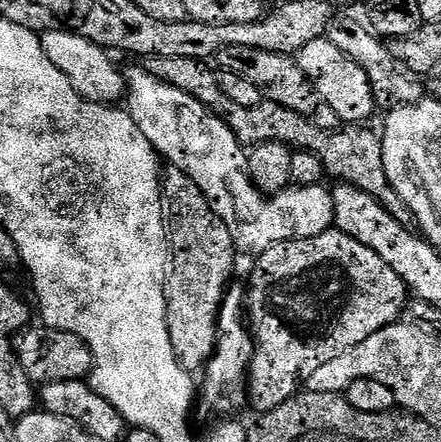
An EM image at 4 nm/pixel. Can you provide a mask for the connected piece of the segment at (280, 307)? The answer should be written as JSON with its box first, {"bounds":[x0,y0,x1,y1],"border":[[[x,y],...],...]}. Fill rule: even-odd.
{"bounds":[243,228,407,412],"border":[[[336,228],[323,232],[319,236],[275,244],[271,248],[267,248],[267,252],[256,255],[254,262],[257,263],[254,264],[253,275],[249,278],[249,294],[247,290],[247,297],[244,299],[243,306],[247,311],[247,322],[253,335],[253,359],[247,375],[247,402],[248,405],[253,405],[258,412],[274,410],[279,408],[279,404],[291,400],[308,383],[311,372],[323,368],[323,364],[335,360],[335,356],[343,356],[343,352],[355,348],[355,344],[363,344],[363,340],[367,340],[367,336],[379,332],[385,326],[394,325],[400,319],[397,317],[400,314],[402,317],[407,310],[405,282],[399,280],[399,276],[395,276],[394,270],[380,256],[375,256],[375,252],[371,248],[367,248],[367,244],[359,244],[359,240],[347,236],[343,231]]]}

